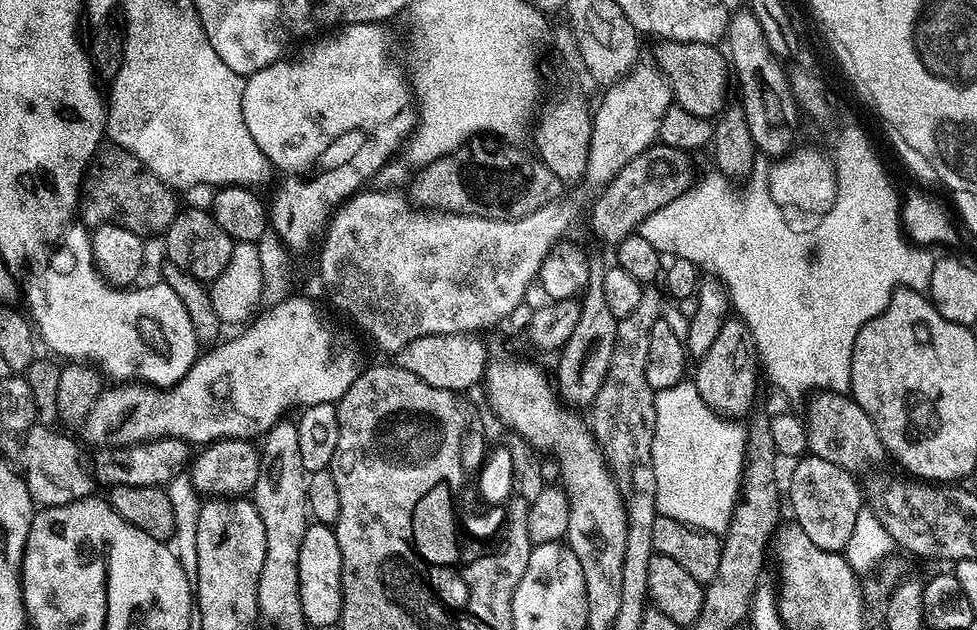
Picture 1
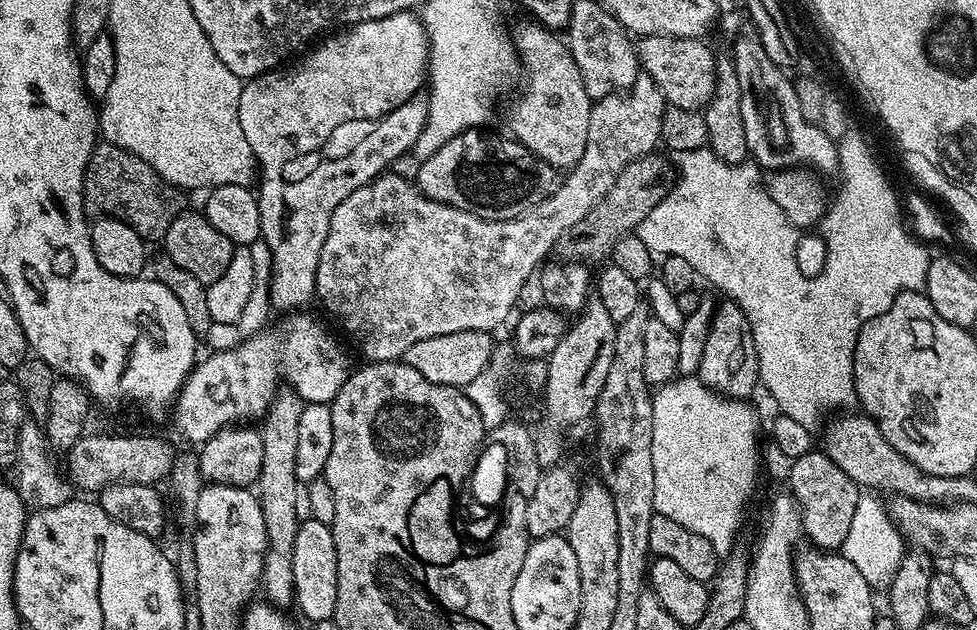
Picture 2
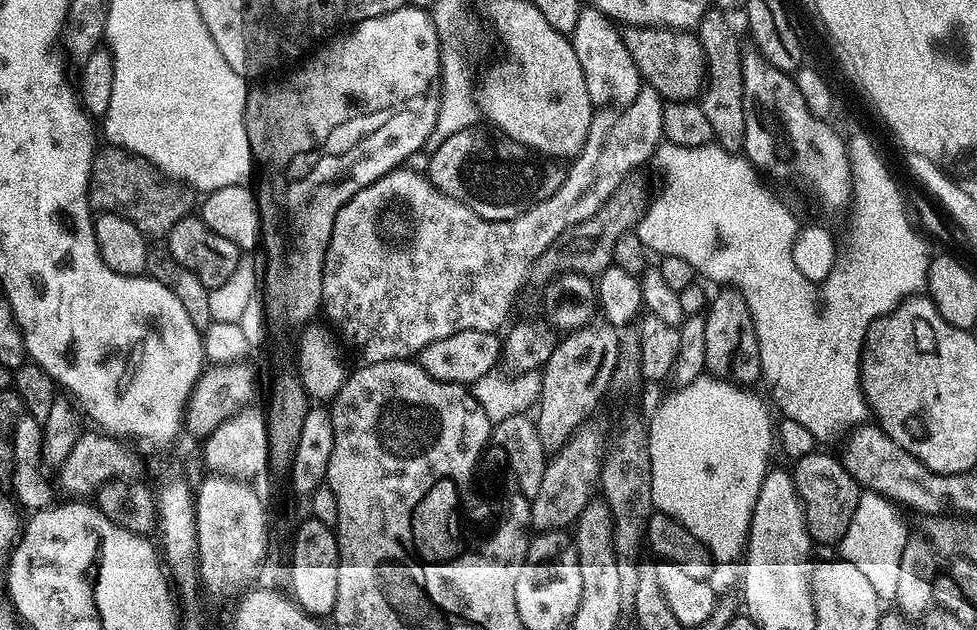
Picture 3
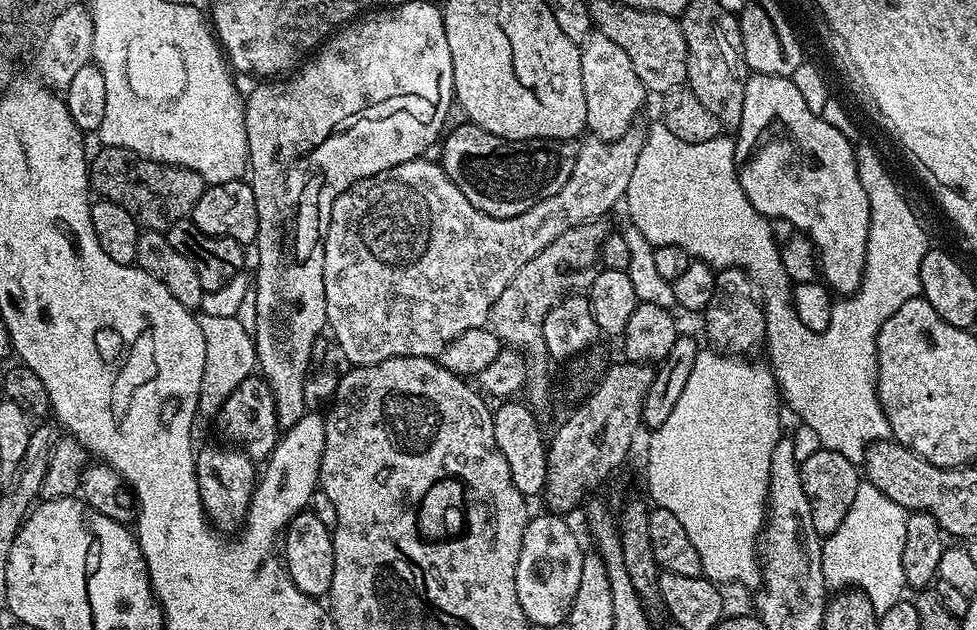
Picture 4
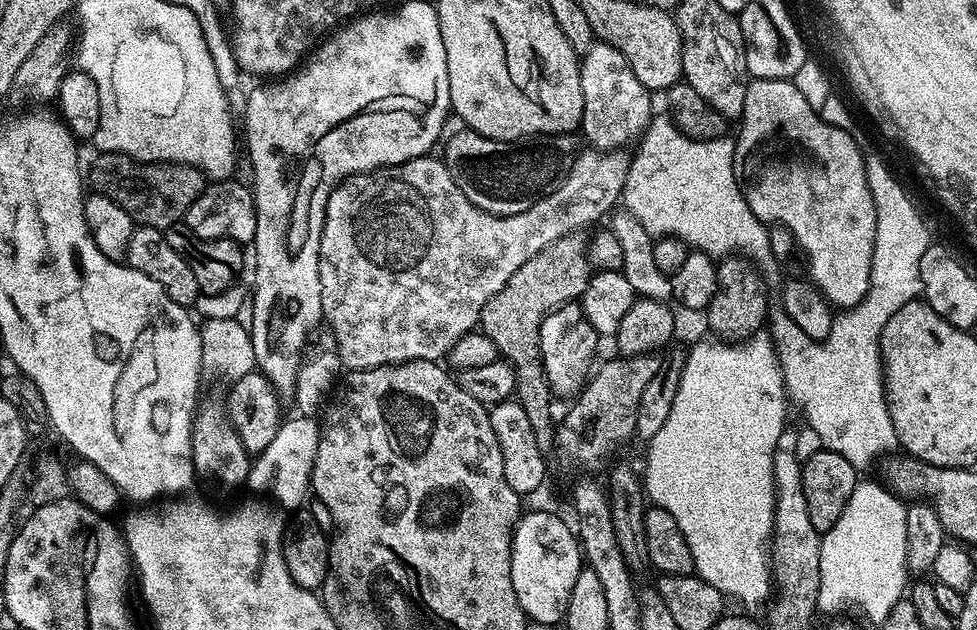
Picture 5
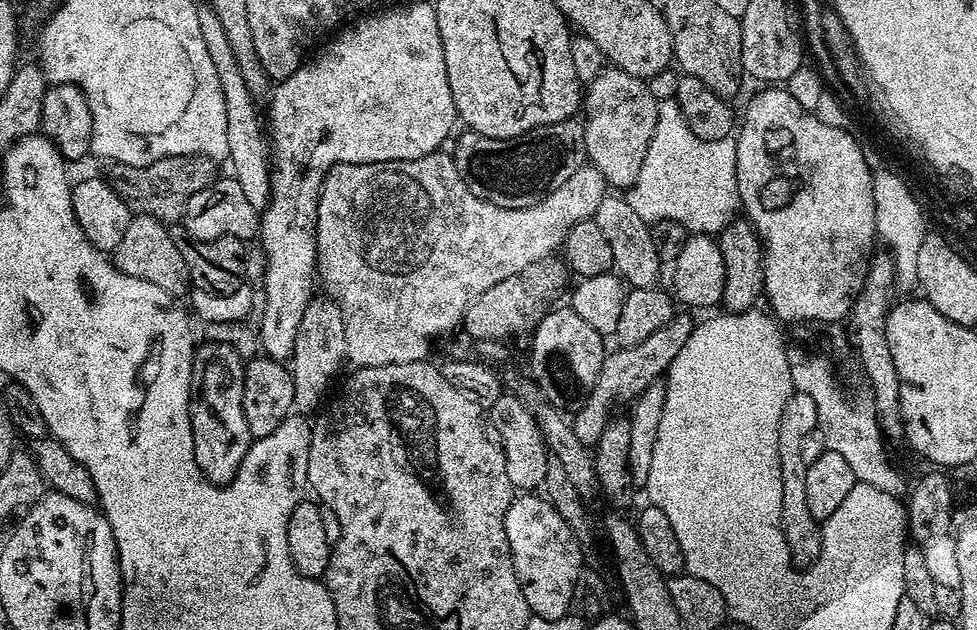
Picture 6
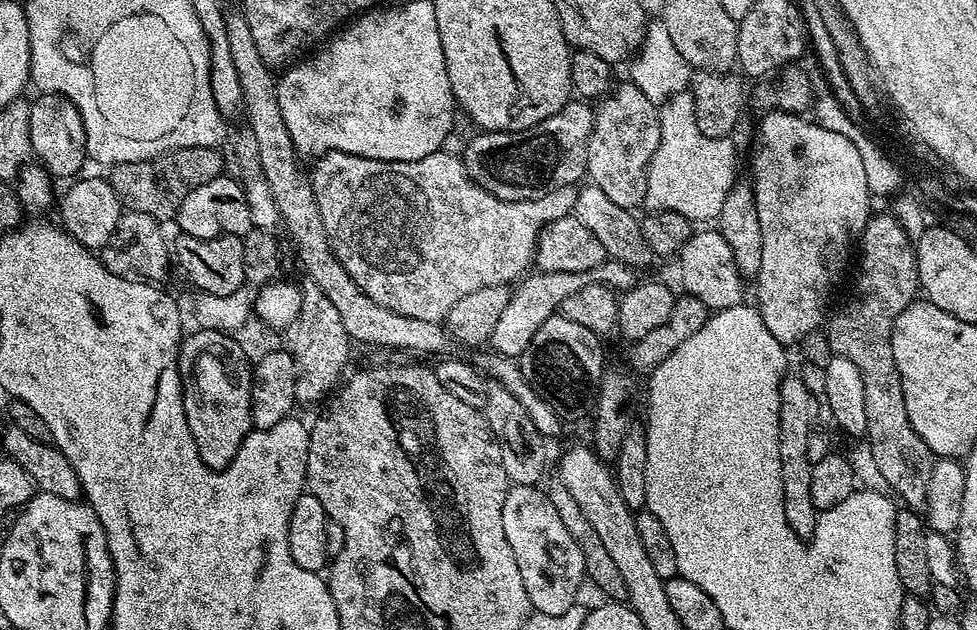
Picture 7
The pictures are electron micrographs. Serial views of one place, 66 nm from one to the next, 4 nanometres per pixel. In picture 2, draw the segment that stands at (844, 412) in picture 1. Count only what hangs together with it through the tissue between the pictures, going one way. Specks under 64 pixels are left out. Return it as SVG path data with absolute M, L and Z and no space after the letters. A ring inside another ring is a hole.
M840 414L836 421L828 428L828 437L822 444L822 450L834 462L834 466L846 470L850 478L857 486L864 490L876 490L872 488L881 488L887 494L898 496L909 496L911 500L921 500L925 504L947 505L950 502L950 494L944 492L942 482L946 482L946 476L935 476L926 474L914 466L878 430L878 426L870 417L857 414L857 416L848 416L852 414Z

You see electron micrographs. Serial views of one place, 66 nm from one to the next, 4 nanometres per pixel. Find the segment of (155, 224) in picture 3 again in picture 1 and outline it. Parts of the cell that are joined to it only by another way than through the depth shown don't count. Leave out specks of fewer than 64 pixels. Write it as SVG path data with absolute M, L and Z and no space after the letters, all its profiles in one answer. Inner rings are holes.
M109 143L107 146L101 146L97 148L94 155L92 155L92 161L89 162L87 170L84 172L84 181L80 184L80 203L78 205L78 220L83 224L85 228L89 230L95 230L98 227L106 226L118 226L124 230L132 231L134 234L143 238L149 238L149 236L159 237L161 234L168 231L170 222L174 222L176 213L178 211L178 203L176 204L177 193L168 185L163 184L161 180L154 175L152 171L147 168L142 162L138 162L138 158L134 158L134 154L130 154L126 150L122 150L117 144Z

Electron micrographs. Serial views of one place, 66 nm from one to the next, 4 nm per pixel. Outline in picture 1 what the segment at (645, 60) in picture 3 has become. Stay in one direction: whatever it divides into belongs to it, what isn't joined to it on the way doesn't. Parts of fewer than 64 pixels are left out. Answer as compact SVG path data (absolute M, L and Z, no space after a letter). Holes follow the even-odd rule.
M660 40L657 45L654 60L664 77L668 79L673 101L695 116L705 118L719 116L729 103L730 64L725 53L717 45L702 42Z

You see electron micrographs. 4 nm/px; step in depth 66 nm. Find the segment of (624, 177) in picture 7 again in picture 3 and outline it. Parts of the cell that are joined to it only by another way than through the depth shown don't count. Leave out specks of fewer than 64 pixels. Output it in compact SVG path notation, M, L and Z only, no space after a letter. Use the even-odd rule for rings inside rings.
M584 6L570 37L574 54L578 54L578 62L582 65L582 74L586 74L586 90L590 90L590 98L597 109L634 102L642 87L638 66L634 66L634 58L630 58L630 50L626 50L621 31L615 28L606 14Z

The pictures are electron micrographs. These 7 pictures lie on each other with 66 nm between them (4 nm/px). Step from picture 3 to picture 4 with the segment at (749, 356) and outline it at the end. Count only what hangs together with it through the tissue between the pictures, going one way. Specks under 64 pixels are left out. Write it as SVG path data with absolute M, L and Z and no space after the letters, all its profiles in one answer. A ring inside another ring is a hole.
M722 268L716 272L714 294L710 294L710 302L705 306L704 332L715 351L737 358L747 357L756 347L766 340L764 327L765 305L758 295L757 287L742 268Z

